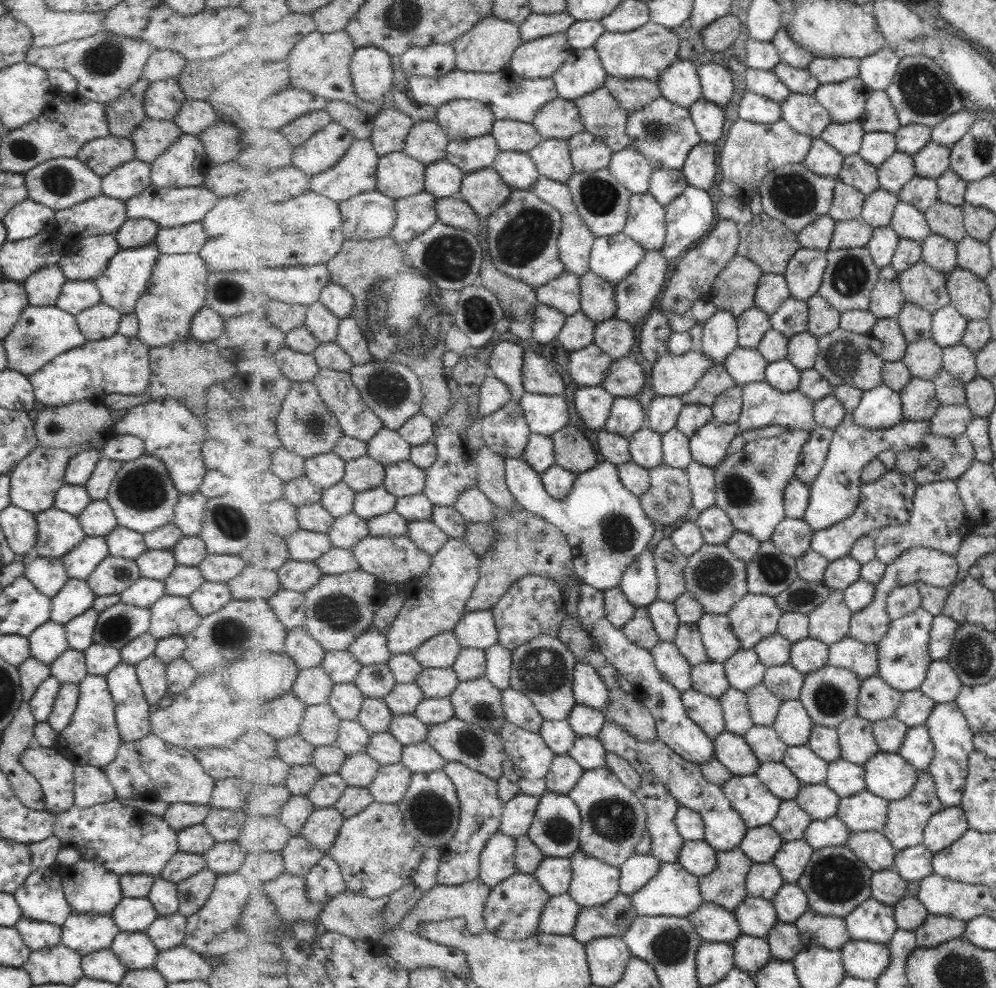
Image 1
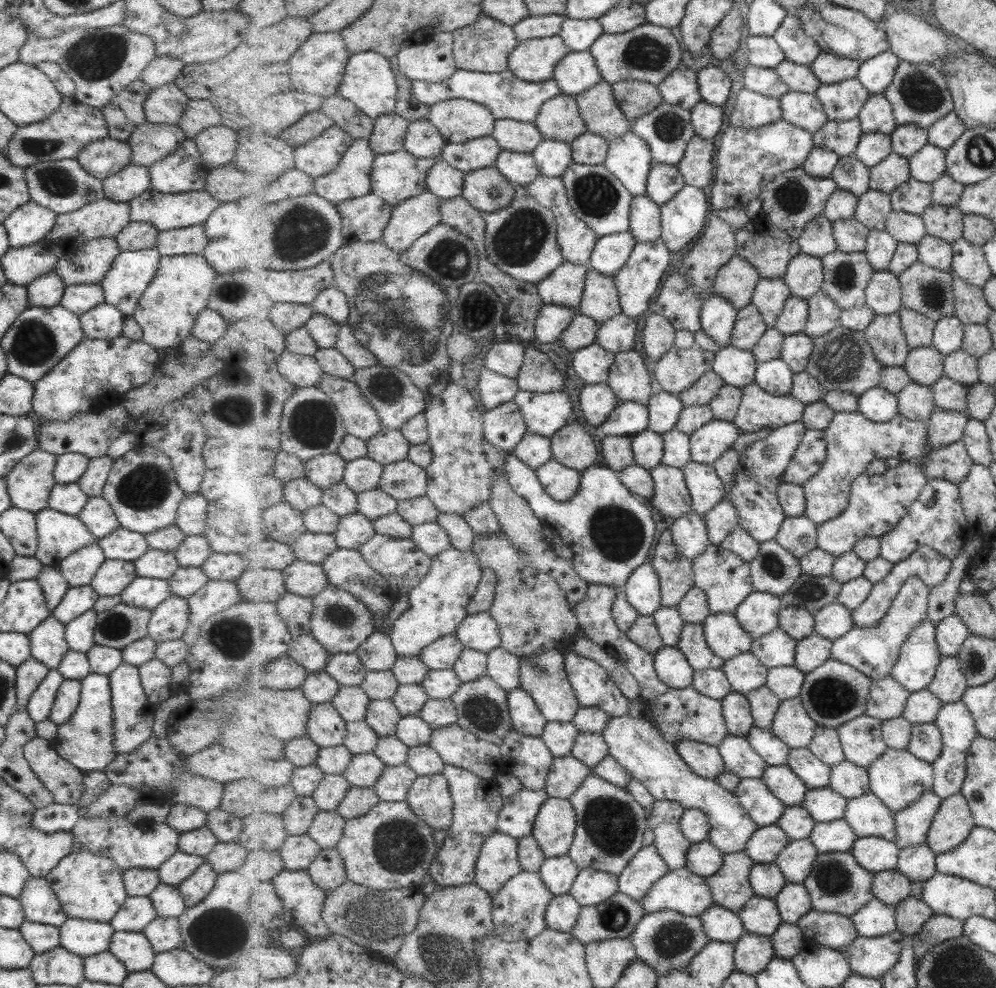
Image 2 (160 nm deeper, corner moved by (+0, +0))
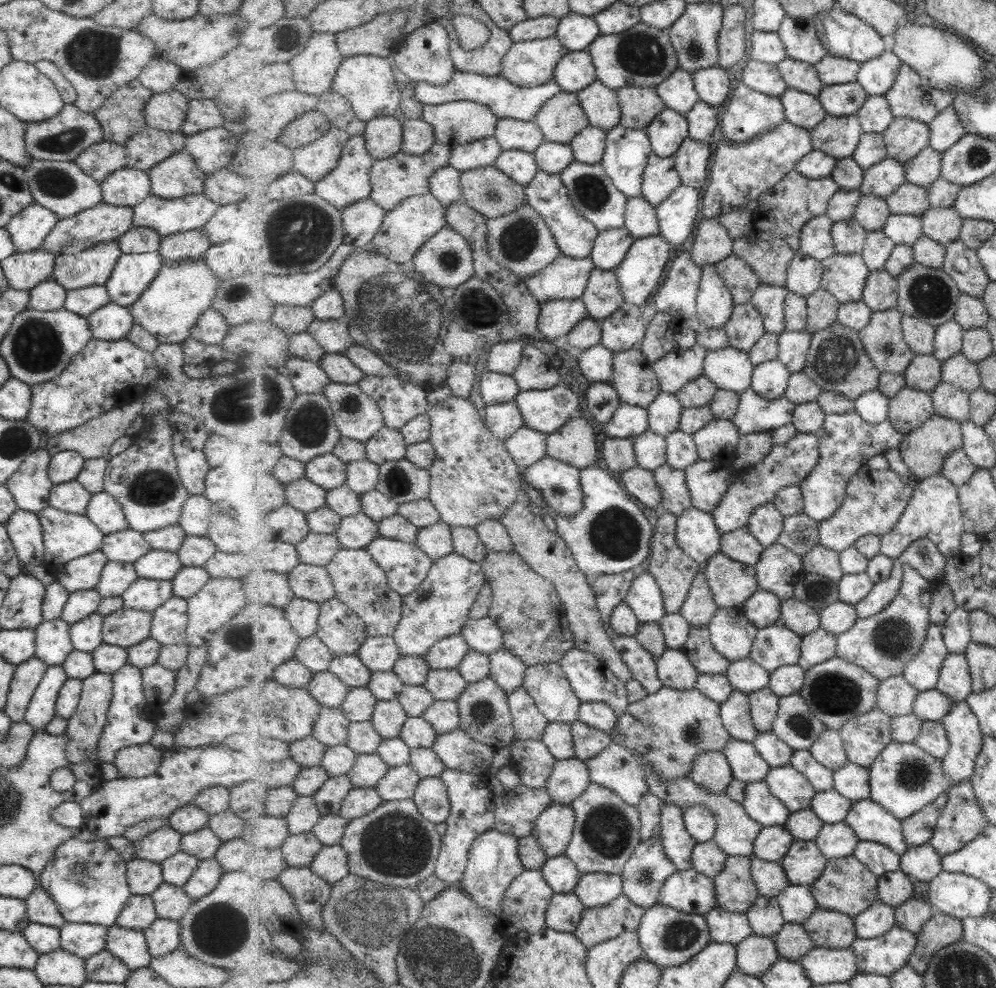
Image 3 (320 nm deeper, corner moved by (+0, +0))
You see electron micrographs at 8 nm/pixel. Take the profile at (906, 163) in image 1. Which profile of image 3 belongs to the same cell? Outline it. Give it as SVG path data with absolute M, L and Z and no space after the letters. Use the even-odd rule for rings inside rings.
M887 157L865 171L865 179L859 188L863 195L875 195L886 199L907 182L905 163L893 158Z

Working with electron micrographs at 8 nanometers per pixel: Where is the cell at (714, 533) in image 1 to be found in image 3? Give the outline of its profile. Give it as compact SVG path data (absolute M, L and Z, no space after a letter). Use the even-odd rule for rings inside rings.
M800 432L789 443L776 444L758 464L739 472L739 485L732 484L719 506L711 514L722 535L745 527L752 512L767 503L773 503L782 488L800 485L818 466L821 459L821 440L818 433Z

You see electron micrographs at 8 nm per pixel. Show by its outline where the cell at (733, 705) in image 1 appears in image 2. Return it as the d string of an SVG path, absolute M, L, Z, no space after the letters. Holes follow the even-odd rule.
M732 690L722 700L722 707L729 734L747 738L751 728L754 727L754 716L752 715L750 700L746 695Z

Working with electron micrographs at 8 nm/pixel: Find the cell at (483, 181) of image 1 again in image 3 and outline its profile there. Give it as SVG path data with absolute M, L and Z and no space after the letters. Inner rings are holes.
M495 165L479 167L473 171L462 173L462 201L477 212L483 213L487 219L507 216L528 204L525 186L515 182L506 172Z

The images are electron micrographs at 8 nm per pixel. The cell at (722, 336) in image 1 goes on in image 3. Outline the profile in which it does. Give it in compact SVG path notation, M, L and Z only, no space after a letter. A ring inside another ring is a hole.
M715 265L702 268L698 318L708 328L725 328L734 315L734 297Z

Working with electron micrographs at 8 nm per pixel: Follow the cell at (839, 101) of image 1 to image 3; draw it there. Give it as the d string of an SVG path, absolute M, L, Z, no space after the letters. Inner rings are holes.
M855 83L827 85L818 99L829 115L856 115L866 103L869 93L863 85Z

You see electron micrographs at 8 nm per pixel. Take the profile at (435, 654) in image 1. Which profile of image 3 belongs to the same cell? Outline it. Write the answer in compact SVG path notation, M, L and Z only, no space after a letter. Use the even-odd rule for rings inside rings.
M453 635L431 647L424 658L430 664L431 669L453 670L459 668L470 649L463 635Z

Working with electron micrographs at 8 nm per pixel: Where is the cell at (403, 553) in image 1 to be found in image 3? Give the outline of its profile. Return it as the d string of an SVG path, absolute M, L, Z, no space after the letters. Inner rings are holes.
M380 536L366 551L386 572L390 587L403 597L415 592L434 566L434 559L417 543Z

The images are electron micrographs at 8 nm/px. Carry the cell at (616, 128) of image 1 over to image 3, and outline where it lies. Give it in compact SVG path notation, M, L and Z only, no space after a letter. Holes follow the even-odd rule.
M597 80L577 92L577 96L591 125L607 132L622 124L622 107L619 104L618 89L609 88Z

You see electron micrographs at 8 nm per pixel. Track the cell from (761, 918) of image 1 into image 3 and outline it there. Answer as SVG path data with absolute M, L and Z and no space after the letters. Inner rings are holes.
M760 895L753 907L746 913L754 934L774 937L786 923L782 915L782 905L776 897Z

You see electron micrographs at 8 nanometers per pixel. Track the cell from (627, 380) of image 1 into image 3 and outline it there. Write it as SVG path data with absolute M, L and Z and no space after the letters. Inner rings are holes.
M640 348L614 354L614 376L611 384L618 390L622 403L647 409L658 399L662 389L649 361Z

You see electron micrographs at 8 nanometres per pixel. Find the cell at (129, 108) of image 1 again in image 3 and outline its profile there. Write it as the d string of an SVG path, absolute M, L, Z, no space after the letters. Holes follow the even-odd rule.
M137 78L126 82L124 85L117 87L102 103L96 108L92 115L100 124L102 130L102 140L123 145L124 142L141 128L146 126L144 121L144 106L148 98L153 93L145 88Z

